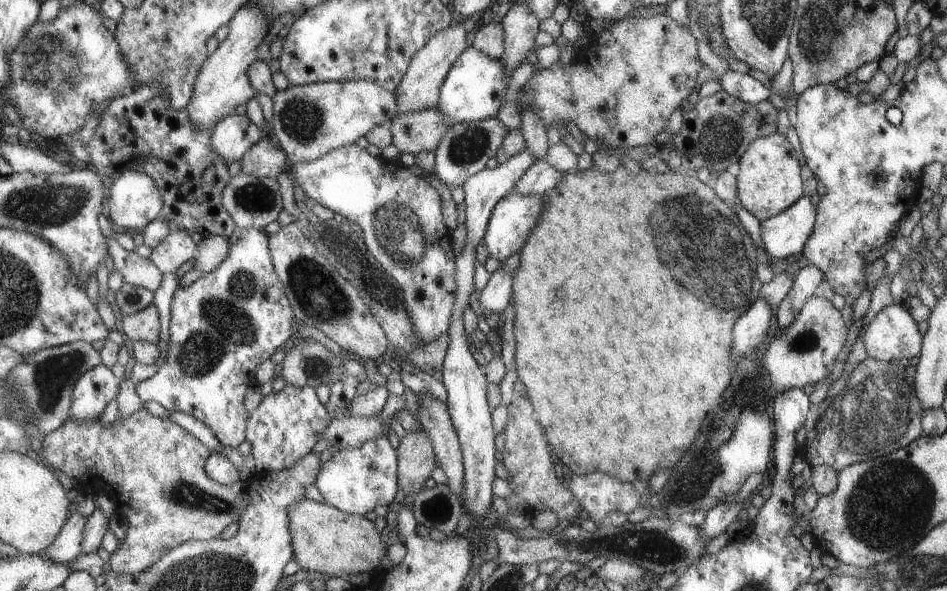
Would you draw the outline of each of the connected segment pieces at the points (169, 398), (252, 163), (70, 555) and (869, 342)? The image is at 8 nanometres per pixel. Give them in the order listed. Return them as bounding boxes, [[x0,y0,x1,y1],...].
[[136,227,298,448],[241,133,290,179],[43,511,89,563],[862,303,923,363]]

